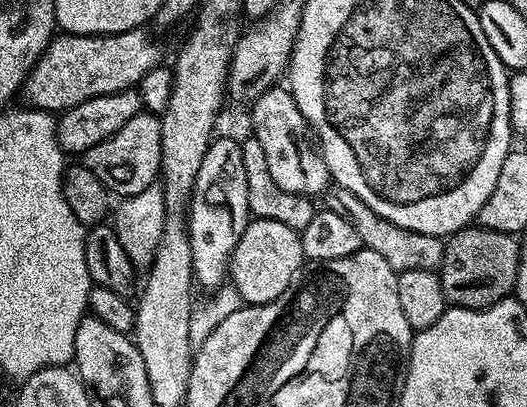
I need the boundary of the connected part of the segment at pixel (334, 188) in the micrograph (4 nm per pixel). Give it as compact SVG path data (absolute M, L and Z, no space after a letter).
M336 184L330 185L329 189L325 191L323 201L331 212L339 212L339 216L343 216L343 220L351 220L351 224L355 224L355 232L359 232L362 247L371 252L379 252L379 256L383 256L383 260L387 260L387 264L391 264L393 270L400 272L411 268L423 268L424 270L440 271L445 251L442 239L423 232L411 232L407 228L399 228L395 224L383 220L383 216L371 212L371 208L367 208L367 204L363 204L363 200L359 200L359 196L347 192L347 188Z

